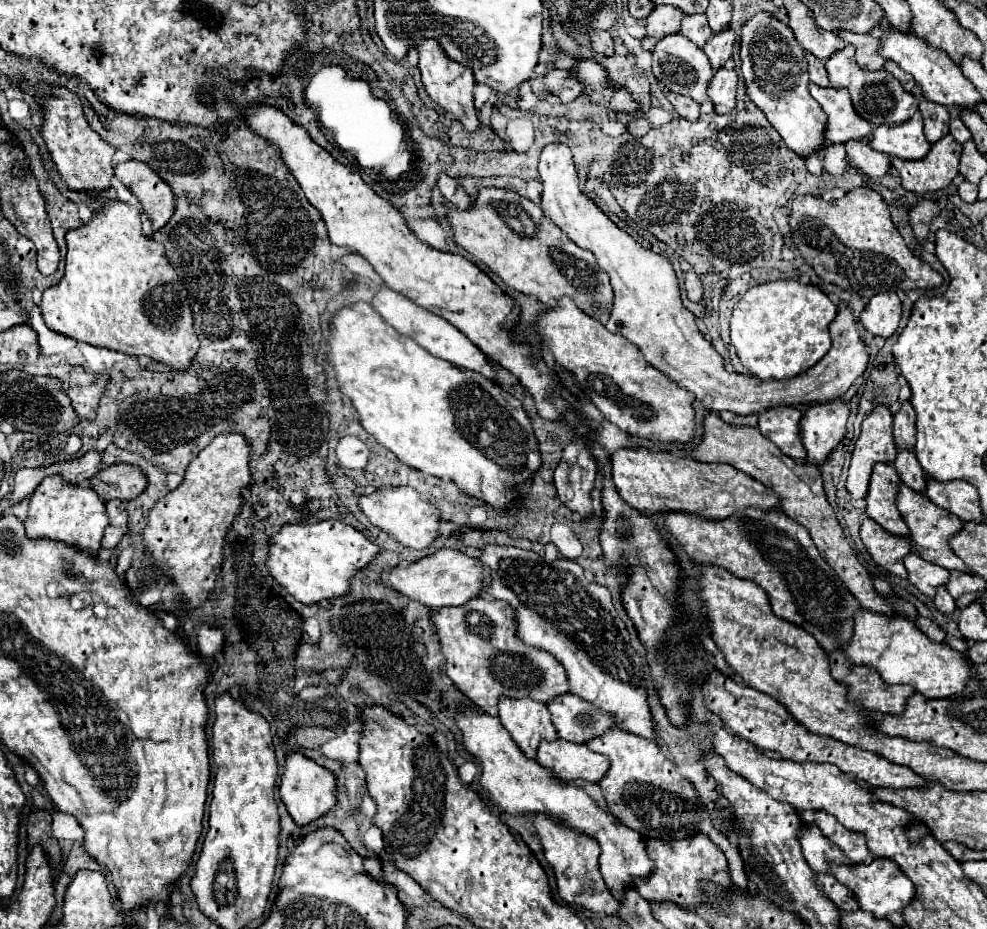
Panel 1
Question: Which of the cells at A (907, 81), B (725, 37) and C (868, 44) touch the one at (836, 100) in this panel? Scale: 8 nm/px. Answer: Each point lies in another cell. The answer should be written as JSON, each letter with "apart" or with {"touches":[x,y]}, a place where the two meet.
{"A":"apart","B":"apart","C":"apart"}

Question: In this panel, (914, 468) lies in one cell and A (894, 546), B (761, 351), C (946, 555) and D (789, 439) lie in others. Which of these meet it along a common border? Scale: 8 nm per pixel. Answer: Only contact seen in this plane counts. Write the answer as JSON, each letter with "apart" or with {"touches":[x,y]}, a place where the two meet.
{"A":"apart","B":"apart","C":{"touches":[910,488]},"D":"apart"}

